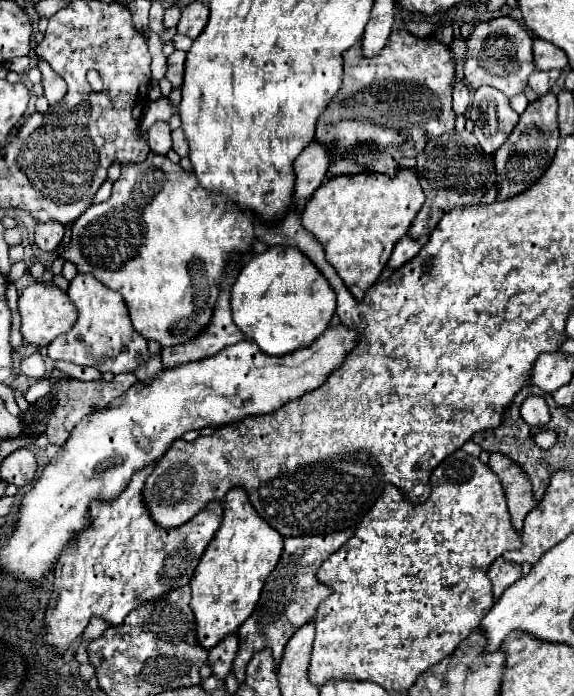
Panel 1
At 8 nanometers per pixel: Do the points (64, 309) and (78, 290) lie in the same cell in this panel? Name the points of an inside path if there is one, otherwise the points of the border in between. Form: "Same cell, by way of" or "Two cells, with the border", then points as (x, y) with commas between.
Two cells, with the border (47, 346), (58, 336), (62, 336), (62, 334), (70, 331), (77, 322), (78, 311), (69, 299), (67, 292)

